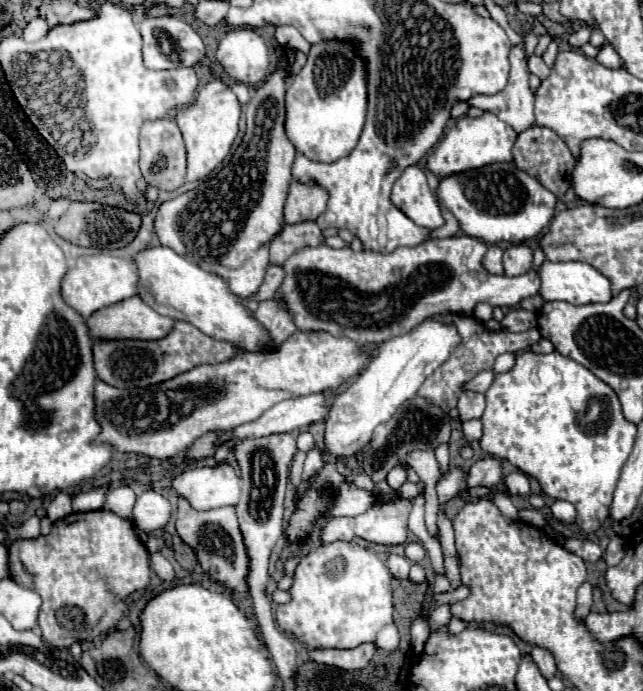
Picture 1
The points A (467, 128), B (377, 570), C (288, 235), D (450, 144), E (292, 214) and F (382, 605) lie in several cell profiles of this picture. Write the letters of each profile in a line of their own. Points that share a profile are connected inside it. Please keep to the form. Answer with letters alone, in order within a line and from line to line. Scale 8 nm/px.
A D
B F
C
E

